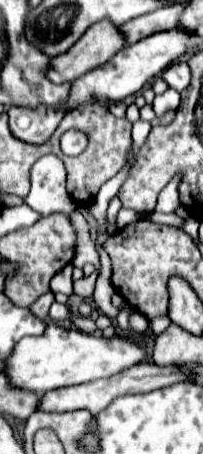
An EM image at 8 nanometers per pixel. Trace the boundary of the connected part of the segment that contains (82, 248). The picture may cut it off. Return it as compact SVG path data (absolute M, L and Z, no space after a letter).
M74 210L74 212L70 214L70 218L72 218L74 226L78 228L78 232L76 232L76 254L71 264L76 268L81 269L82 264L91 263L100 270L100 262L98 262L98 254L96 254L97 251L94 245L95 243L91 240L86 220L82 218L82 214L80 214L78 210Z

